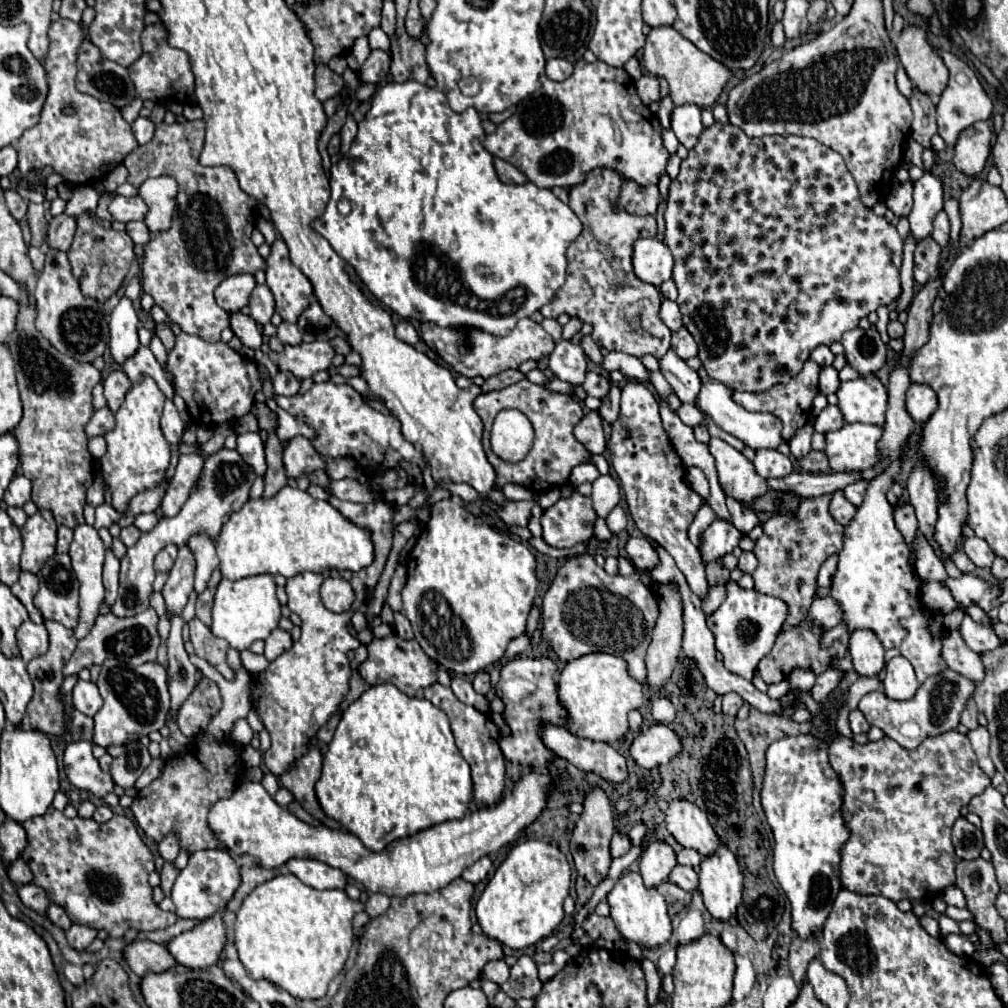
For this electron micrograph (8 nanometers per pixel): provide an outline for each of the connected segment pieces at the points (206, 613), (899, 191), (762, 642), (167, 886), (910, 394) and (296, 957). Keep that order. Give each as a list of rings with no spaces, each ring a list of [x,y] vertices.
[[[203,590],[197,598],[197,604],[195,604],[195,610],[197,610],[197,618],[209,626],[211,624],[211,608],[213,608],[213,594],[211,590]]]
[[[903,182],[897,184],[895,188],[891,188],[887,200],[885,200],[887,208],[895,212],[895,216],[909,216],[911,206],[913,206],[913,184],[911,182]]]
[[[729,580],[725,600],[717,612],[707,618],[707,626],[715,636],[715,648],[723,654],[723,664],[729,672],[751,680],[761,658],[765,658],[787,618],[787,604],[779,598],[759,594],[757,590],[743,590]]]
[[[165,864],[163,870],[161,870],[161,888],[163,888],[163,894],[169,896],[171,894],[171,888],[173,888],[173,882],[177,878],[177,870],[173,864]]]
[[[911,384],[905,396],[907,412],[913,420],[929,420],[937,408],[937,394],[927,384]]]
[[[279,874],[263,884],[259,884],[241,904],[237,912],[233,942],[239,952],[239,960],[243,962],[247,974],[251,978],[265,978],[283,990],[287,990],[293,998],[299,1000],[317,1000],[327,994],[329,982],[343,970],[349,950],[353,946],[353,926],[351,920],[357,912],[363,912],[365,906],[359,900],[351,900],[343,890],[315,890],[303,884],[293,874]]]

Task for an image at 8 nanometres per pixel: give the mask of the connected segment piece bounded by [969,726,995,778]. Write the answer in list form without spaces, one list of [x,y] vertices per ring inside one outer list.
[[[979,726],[977,730],[971,730],[969,740],[971,740],[971,746],[973,746],[975,754],[977,754],[981,770],[991,778],[995,774],[995,766],[993,766],[993,762],[989,758],[989,732],[987,732],[987,728]]]

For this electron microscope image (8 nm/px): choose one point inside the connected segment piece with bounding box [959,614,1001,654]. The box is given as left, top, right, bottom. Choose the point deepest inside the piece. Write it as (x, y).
(979, 638)

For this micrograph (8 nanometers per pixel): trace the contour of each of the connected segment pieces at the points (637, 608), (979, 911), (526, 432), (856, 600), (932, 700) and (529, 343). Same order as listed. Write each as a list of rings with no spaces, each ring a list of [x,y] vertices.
[[[581,554],[561,566],[557,578],[543,596],[541,636],[563,662],[593,652],[615,654],[627,662],[627,672],[631,678],[645,682],[645,652],[651,642],[657,616],[657,600],[641,582],[639,570],[631,576],[611,576],[597,566],[593,556]]]
[[[983,858],[961,860],[957,866],[957,888],[965,894],[967,908],[971,914],[975,914],[977,924],[991,932],[997,946],[1005,942],[1005,920],[995,910],[999,886],[991,862]]]
[[[501,410],[491,428],[491,448],[505,462],[521,462],[533,446],[533,426],[519,410]]]
[[[901,462],[891,470],[891,474],[883,474],[883,478],[873,478],[869,482],[863,504],[853,522],[845,528],[845,546],[839,554],[837,572],[833,574],[831,584],[831,596],[839,602],[849,632],[869,628],[879,636],[887,650],[897,648],[903,642],[903,626],[899,626],[899,620],[909,618],[917,610],[921,594],[919,578],[907,562],[909,546],[893,522],[893,508],[885,498],[899,468]]]
[[[943,670],[931,678],[927,678],[917,694],[911,700],[905,702],[895,702],[889,700],[883,692],[871,692],[865,694],[859,702],[859,710],[867,718],[871,726],[877,726],[885,732],[885,736],[893,738],[897,744],[901,744],[907,750],[917,748],[925,738],[929,736],[939,736],[949,730],[957,730],[961,712],[967,706],[967,700],[973,696],[977,684],[953,670]]]
[[[531,318],[519,320],[517,326],[507,336],[495,336],[495,334],[489,334],[485,330],[479,330],[479,328],[471,328],[471,326],[441,328],[441,326],[433,324],[433,322],[423,322],[421,324],[421,338],[457,374],[467,376],[467,378],[475,378],[475,376],[491,378],[491,376],[497,376],[503,370],[519,368],[519,364],[523,364],[525,360],[543,360],[555,348],[553,338],[541,328],[541,324],[533,322]]]

